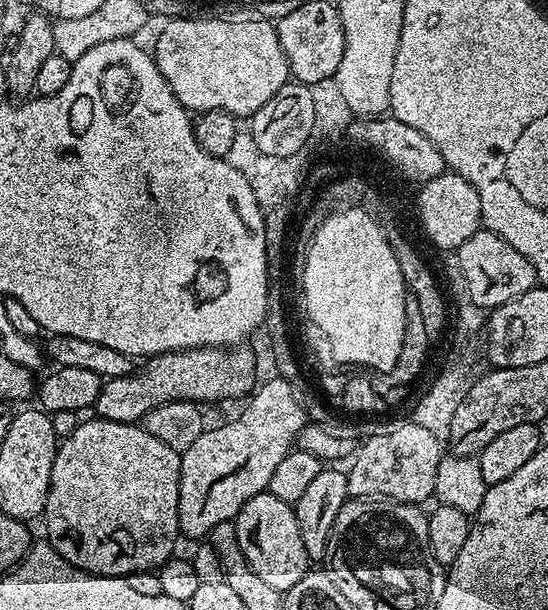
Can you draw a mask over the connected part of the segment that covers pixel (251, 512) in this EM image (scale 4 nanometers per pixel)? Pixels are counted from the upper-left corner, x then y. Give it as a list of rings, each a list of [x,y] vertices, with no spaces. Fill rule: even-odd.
[[[268,490],[256,494],[238,511],[233,519],[236,526],[236,538],[248,566],[260,574],[263,582],[268,582],[277,592],[285,594],[300,578],[304,578],[312,561],[304,550],[304,541],[300,538],[300,526],[296,522],[293,507]]]

